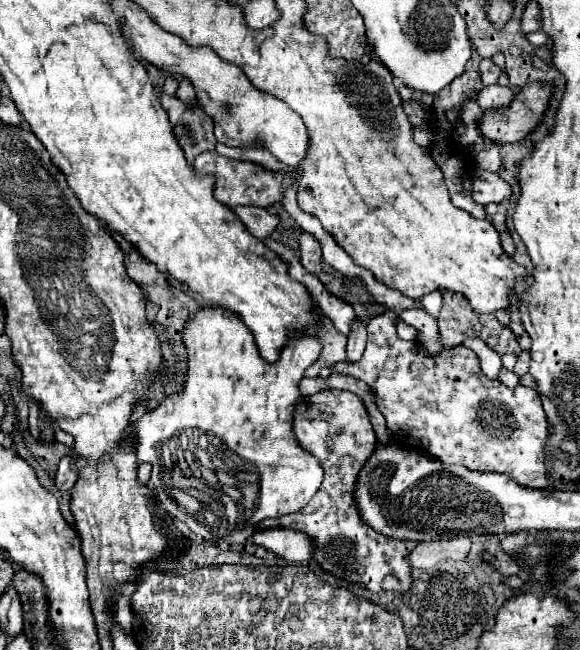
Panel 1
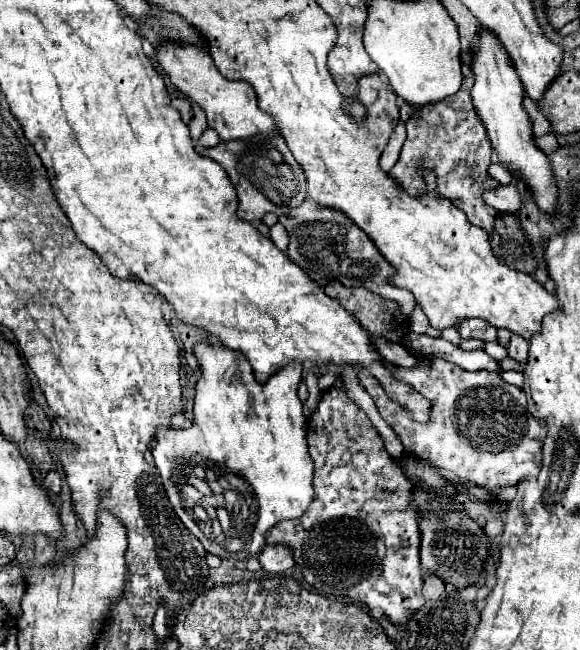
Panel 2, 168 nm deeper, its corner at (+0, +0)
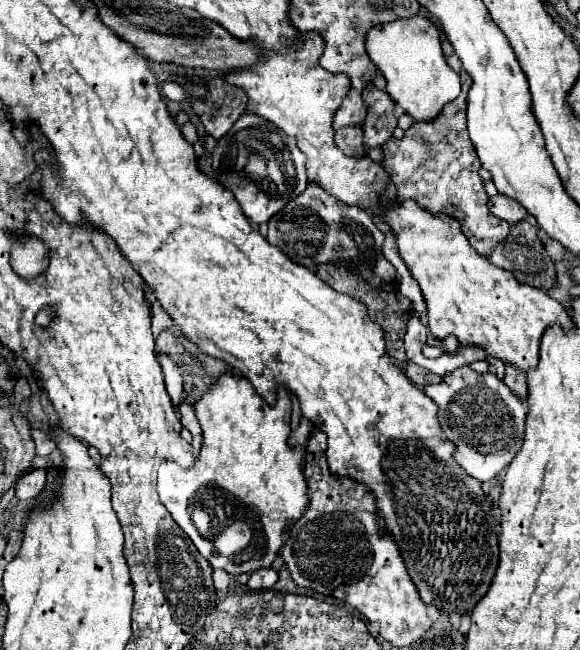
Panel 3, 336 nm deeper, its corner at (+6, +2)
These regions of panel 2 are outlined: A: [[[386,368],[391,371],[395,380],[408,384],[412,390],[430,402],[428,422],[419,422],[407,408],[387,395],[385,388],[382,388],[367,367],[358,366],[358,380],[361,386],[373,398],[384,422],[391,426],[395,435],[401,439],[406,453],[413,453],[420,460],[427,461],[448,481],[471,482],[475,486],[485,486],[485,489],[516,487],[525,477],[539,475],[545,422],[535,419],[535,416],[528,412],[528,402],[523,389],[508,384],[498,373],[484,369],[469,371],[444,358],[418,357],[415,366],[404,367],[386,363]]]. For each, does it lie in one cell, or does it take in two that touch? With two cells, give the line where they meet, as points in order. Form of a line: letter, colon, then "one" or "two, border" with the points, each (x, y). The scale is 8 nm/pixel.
A: one

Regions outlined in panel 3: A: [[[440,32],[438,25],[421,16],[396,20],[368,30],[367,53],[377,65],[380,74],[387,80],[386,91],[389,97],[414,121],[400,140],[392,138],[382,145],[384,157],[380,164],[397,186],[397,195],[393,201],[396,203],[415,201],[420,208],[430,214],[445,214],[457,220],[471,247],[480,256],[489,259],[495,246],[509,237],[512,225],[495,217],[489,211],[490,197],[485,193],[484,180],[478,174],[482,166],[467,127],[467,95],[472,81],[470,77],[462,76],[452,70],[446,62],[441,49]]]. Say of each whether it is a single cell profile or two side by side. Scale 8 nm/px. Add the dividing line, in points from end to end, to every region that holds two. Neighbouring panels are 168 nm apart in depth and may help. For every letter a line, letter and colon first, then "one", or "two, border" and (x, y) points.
A: two, border (461, 75), (461, 89), (456, 98), (452, 99), (431, 121), (414, 121)

